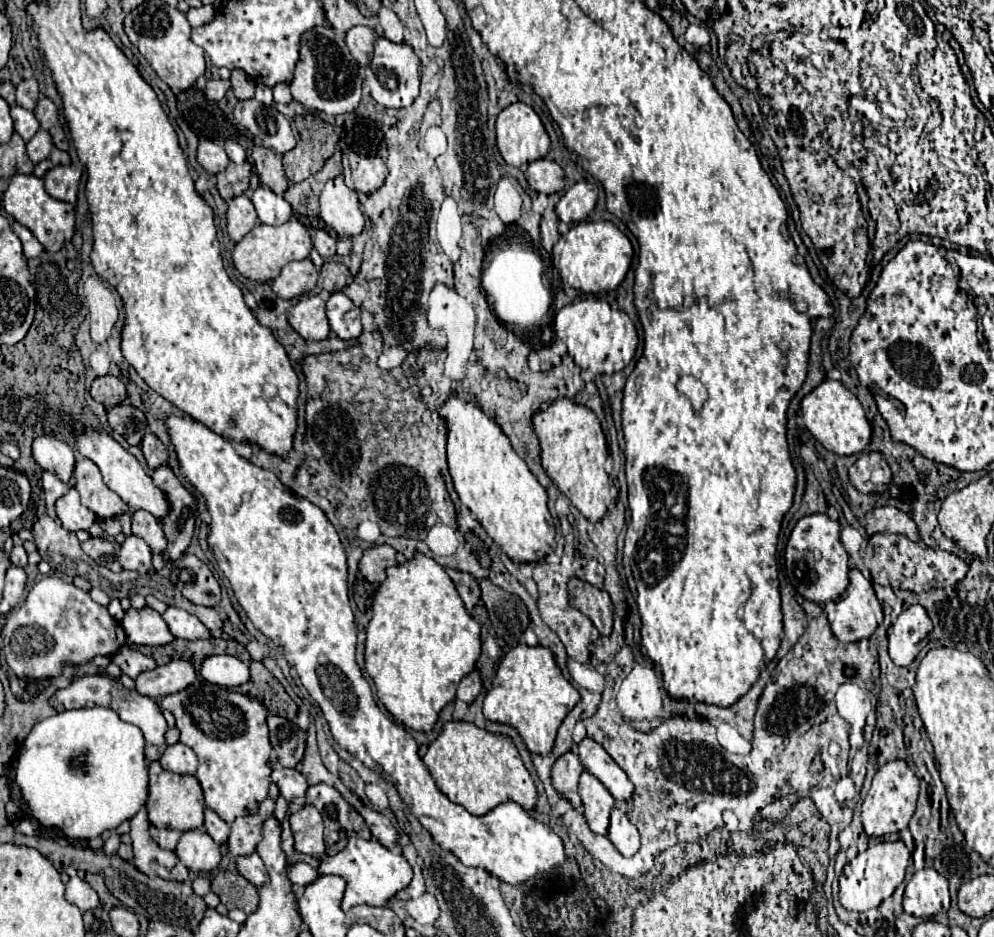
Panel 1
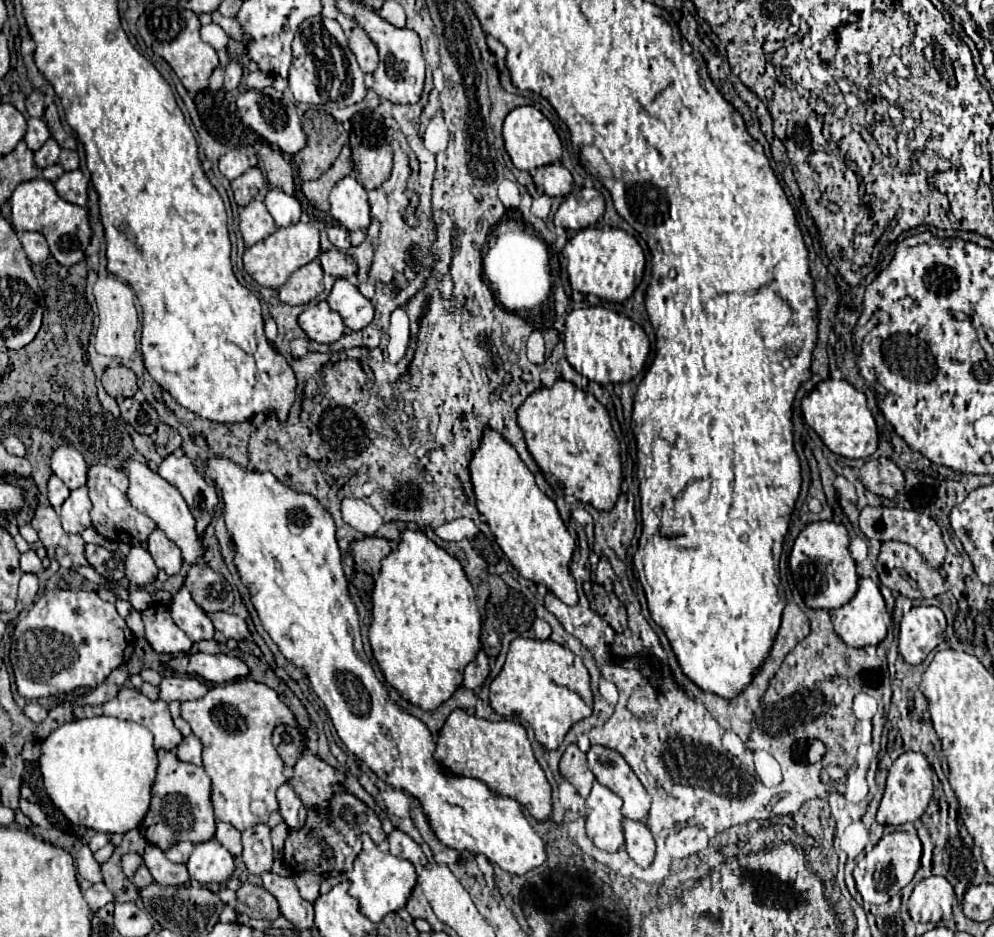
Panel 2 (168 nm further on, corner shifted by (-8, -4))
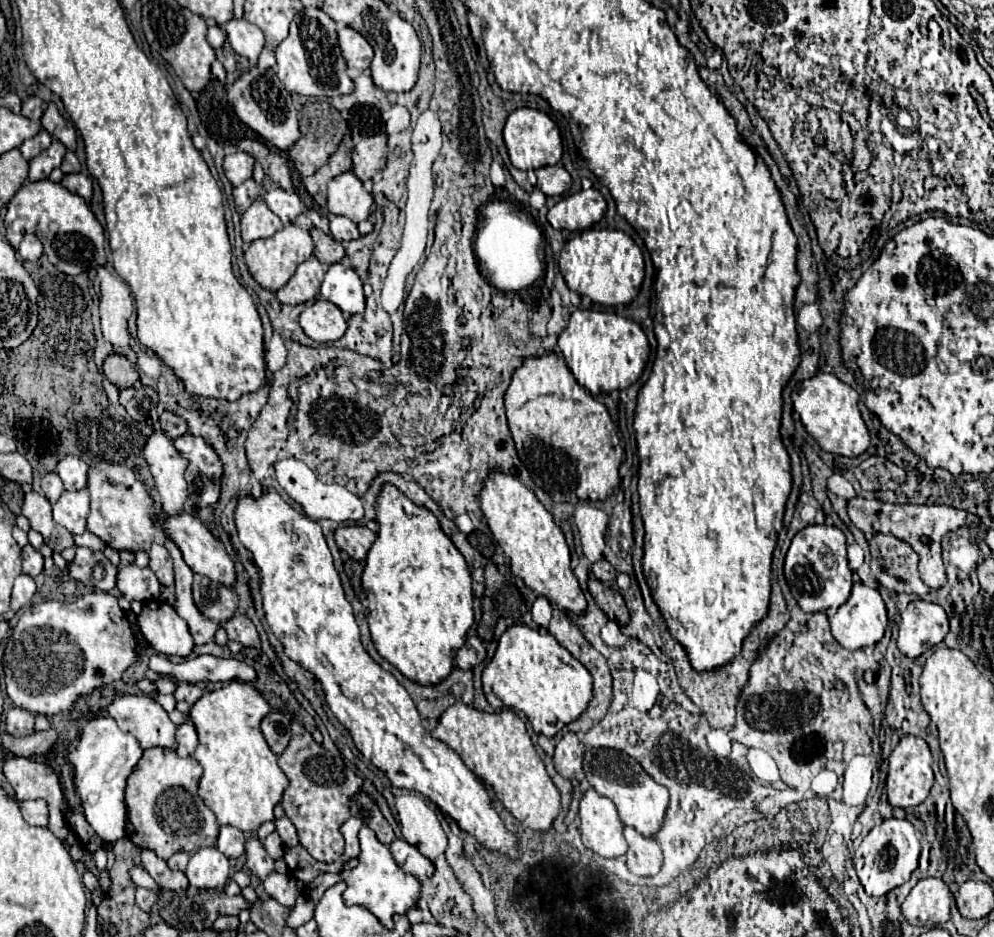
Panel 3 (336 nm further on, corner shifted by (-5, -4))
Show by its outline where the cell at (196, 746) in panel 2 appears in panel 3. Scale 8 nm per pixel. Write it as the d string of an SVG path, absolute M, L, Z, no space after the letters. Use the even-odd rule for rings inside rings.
M185 722L185 724L177 726L177 744L179 744L177 754L181 758L187 758L187 756L191 756L195 752L195 748L197 748L197 732L195 732L191 722Z

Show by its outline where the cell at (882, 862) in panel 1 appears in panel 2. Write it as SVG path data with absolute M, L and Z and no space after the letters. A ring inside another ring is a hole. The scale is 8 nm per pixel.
M888 832L880 838L880 842L864 856L864 860L854 868L854 880L856 888L862 894L864 902L870 904L884 904L894 894L898 894L916 874L920 868L920 856L922 856L922 844L916 834L910 832Z

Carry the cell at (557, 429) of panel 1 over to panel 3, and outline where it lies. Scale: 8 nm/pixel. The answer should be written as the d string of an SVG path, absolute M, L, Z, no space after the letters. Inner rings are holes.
M545 354L543 358L527 358L513 374L511 386L505 394L505 410L509 428L519 452L521 462L527 466L533 482L543 488L555 502L577 500L607 500L619 486L619 466L623 460L623 448L619 444L615 426L607 408L593 400L585 388L573 378L565 360L557 354Z

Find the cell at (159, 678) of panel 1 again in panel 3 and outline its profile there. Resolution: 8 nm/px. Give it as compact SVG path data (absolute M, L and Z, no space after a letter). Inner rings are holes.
M179 682L177 690L175 690L175 698L177 700L187 700L189 704L197 702L203 696L203 690L197 684L189 684L189 682Z

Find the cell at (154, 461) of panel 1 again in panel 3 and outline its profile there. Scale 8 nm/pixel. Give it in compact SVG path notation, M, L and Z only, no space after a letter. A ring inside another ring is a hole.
M163 412L159 416L159 426L161 426L161 430L165 430L165 434L169 434L171 440L175 440L175 438L179 438L179 436L183 436L187 432L185 420L175 416L173 412Z

